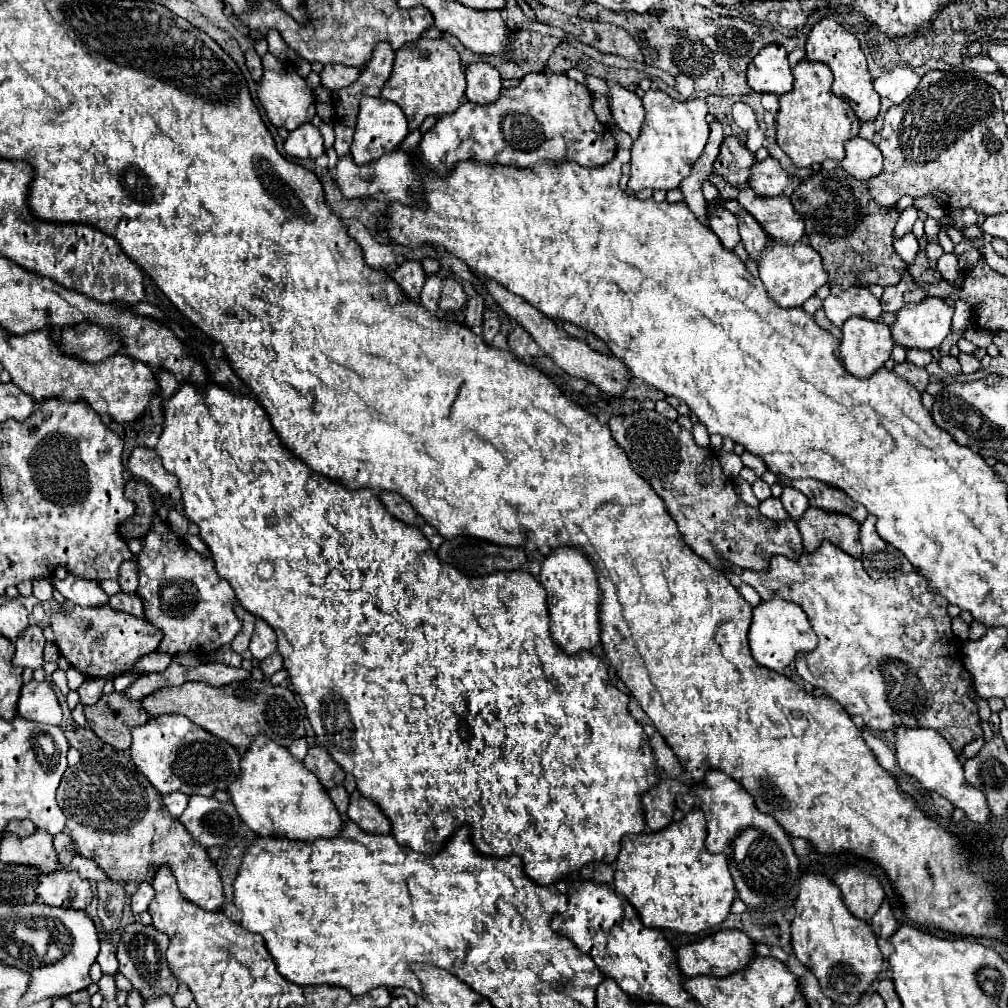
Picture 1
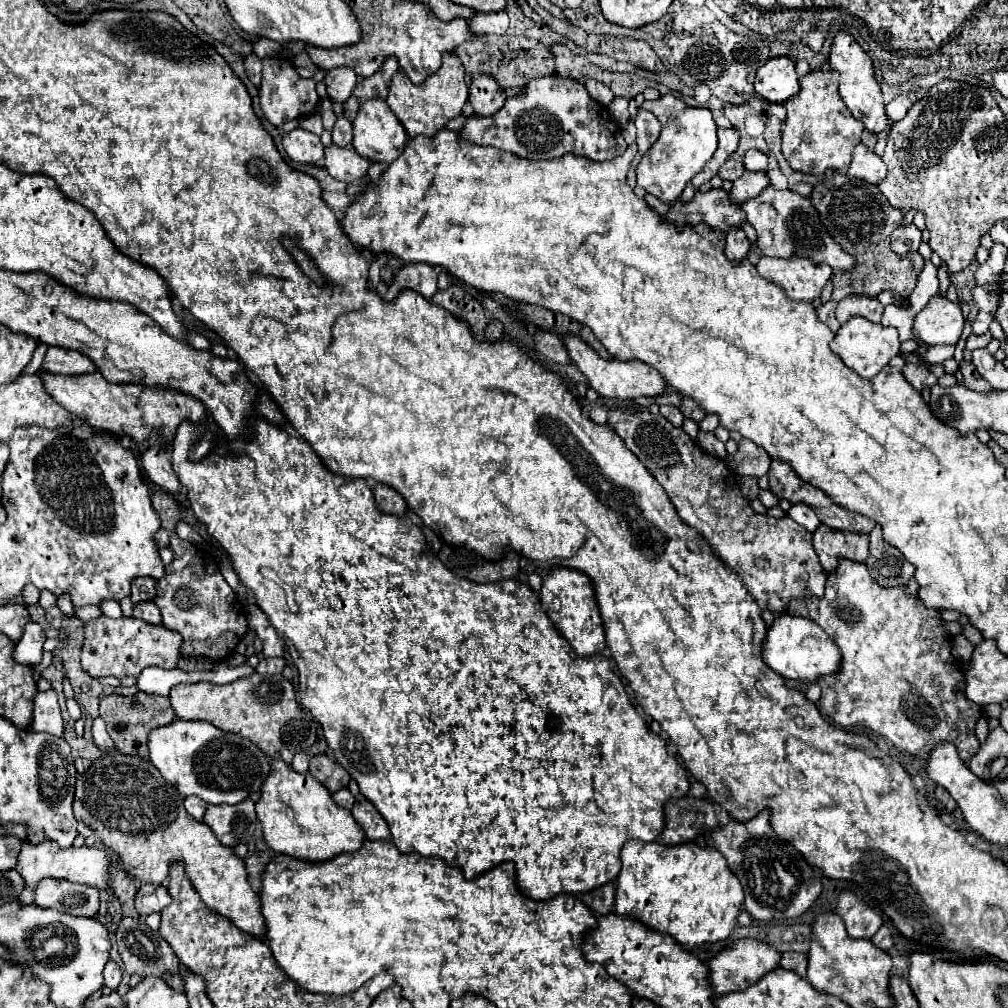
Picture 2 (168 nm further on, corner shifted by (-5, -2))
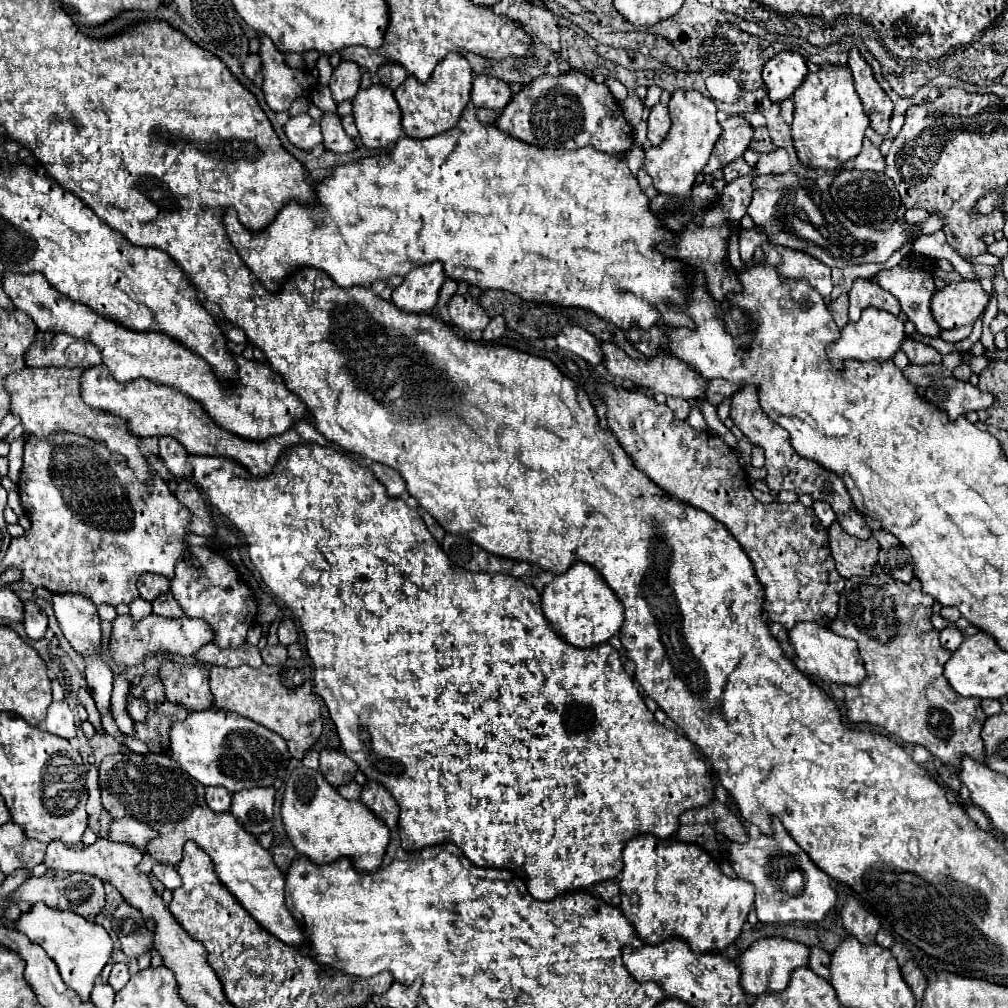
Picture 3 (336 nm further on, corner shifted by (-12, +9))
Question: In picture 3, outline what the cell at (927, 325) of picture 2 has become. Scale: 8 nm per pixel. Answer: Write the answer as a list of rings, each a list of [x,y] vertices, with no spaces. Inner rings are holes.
[[[978,281],[948,283],[942,291],[934,293],[930,309],[940,329],[954,329],[972,325],[988,305],[990,295],[978,285]]]

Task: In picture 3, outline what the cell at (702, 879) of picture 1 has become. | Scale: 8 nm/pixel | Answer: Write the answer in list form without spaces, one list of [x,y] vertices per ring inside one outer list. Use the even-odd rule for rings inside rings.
[[[640,835],[624,849],[624,869],[620,879],[622,913],[634,925],[644,943],[660,943],[664,937],[680,937],[696,953],[720,951],[732,943],[754,903],[754,885],[746,879],[722,875],[718,863],[694,843],[678,839],[658,839]]]

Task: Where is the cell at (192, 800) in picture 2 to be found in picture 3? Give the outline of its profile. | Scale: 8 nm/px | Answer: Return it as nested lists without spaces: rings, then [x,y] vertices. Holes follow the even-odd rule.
[[[206,787],[206,803],[212,811],[228,811],[232,795],[224,787]]]

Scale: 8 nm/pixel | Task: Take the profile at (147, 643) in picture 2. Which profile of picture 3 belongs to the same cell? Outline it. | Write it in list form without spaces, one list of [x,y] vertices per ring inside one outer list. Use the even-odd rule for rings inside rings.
[[[118,615],[112,621],[112,633],[110,633],[110,657],[114,659],[114,663],[118,663],[120,667],[138,667],[144,663],[144,659],[154,653],[164,653],[164,655],[182,655],[182,657],[190,657],[194,655],[202,645],[212,641],[212,631],[208,629],[208,623],[200,621],[200,619],[188,619],[188,617],[180,617],[180,619],[164,619],[158,615],[148,615],[140,621],[136,621],[130,615]]]

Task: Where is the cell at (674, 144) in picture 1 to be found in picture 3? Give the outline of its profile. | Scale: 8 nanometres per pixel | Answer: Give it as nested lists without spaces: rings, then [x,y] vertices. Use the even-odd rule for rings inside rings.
[[[678,89],[672,93],[668,101],[672,127],[658,147],[650,147],[646,151],[644,167],[648,175],[652,177],[652,185],[664,193],[664,195],[676,195],[676,197],[690,197],[690,189],[694,185],[696,175],[702,171],[702,167],[708,163],[710,153],[718,137],[722,135],[722,127],[716,119],[716,105],[712,99],[704,97],[698,91],[684,91]]]

